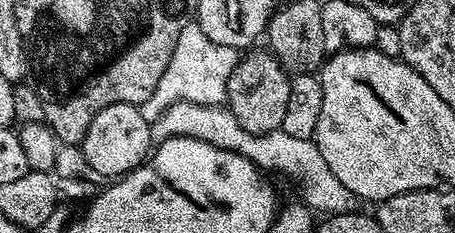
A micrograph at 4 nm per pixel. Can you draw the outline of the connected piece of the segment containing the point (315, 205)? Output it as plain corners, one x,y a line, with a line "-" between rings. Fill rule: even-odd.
175,102
163,111
161,117
152,120
150,124
150,137
153,141
163,142
177,136
190,135
197,140
216,145
217,148
236,152
260,170
269,169
301,179
304,195
302,198
312,212
323,211
324,216
329,216
346,215
356,210
355,194
345,189
345,185
341,185
341,181
334,176
314,140
290,136
283,128
263,134
249,133
248,130
241,128
237,123
237,117
234,117
226,106
201,106
193,102

